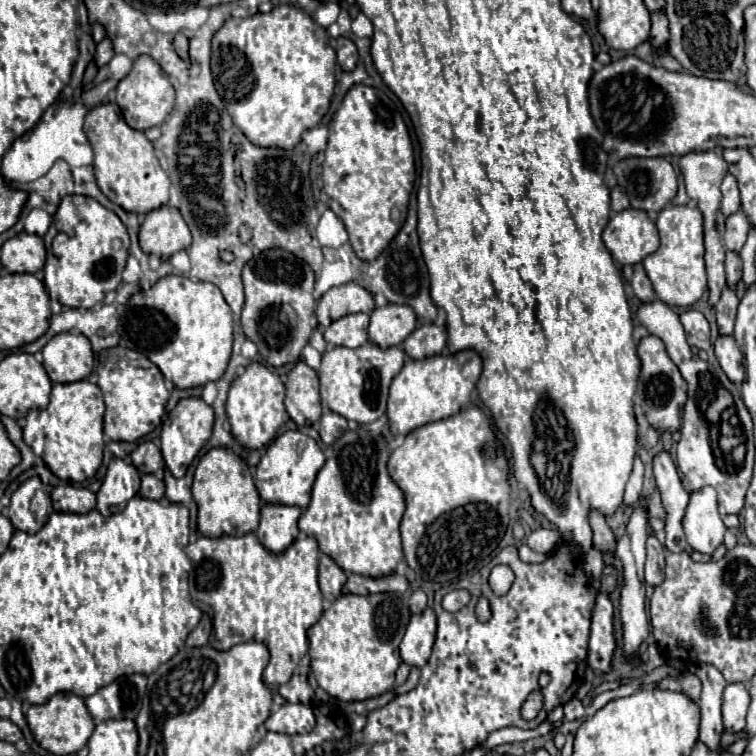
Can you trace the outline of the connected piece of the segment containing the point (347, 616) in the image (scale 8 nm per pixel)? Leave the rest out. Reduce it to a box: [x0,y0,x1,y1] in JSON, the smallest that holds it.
[307,592,409,700]

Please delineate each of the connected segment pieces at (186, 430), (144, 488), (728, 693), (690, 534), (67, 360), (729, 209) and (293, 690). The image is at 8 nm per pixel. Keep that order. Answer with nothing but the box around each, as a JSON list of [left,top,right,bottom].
[[161,396,215,478],[139,474,165,500],[723,684,749,734],[683,488,727,556],[43,334,93,382],[721,174,741,216],[279,672,313,704]]

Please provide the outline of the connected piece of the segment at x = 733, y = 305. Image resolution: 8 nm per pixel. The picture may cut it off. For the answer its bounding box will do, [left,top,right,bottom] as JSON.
[715,288,739,336]

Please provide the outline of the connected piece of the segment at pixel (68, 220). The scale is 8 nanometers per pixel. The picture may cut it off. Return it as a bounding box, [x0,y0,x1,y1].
[43,196,129,308]

